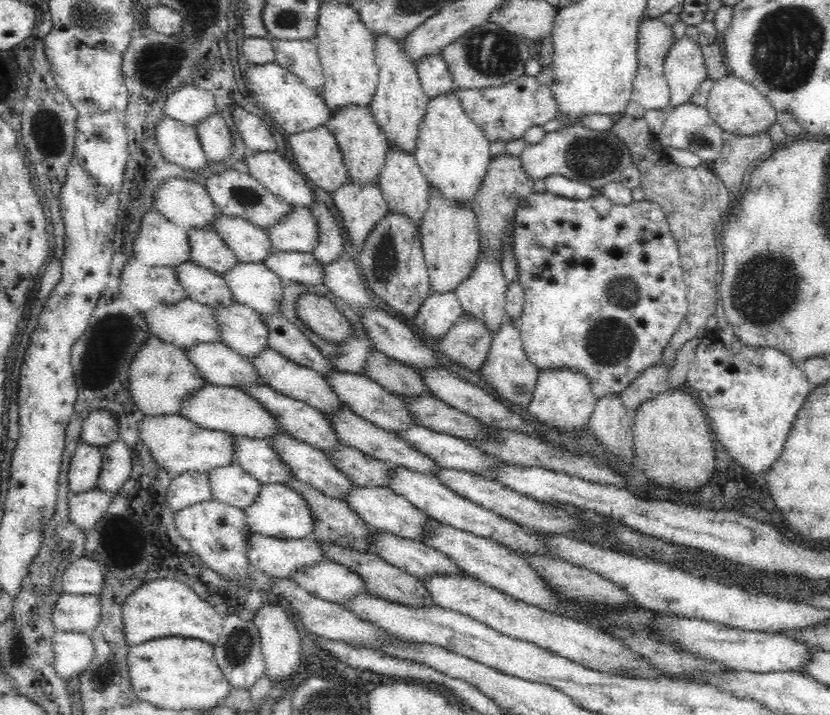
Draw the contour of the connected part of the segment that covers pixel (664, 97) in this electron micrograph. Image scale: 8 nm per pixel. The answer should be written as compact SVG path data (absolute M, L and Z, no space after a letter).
M642 18L637 36L638 68L633 80L631 99L645 110L666 110L669 104L669 84L663 73L663 60L676 38L670 26L658 19Z

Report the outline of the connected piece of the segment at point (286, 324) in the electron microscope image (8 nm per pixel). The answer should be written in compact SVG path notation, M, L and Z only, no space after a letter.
M278 312L258 314L267 330L266 344L296 364L314 369L323 375L333 366L324 355L296 328Z

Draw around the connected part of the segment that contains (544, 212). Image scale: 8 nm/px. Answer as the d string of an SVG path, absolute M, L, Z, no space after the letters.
M534 192L527 196L515 214L513 226L512 253L517 270L517 281L523 290L524 304L522 318L516 324L523 351L528 362L540 373L545 371L570 370L586 376L590 384L591 396L596 400L606 396L621 396L626 388L648 368L652 368L662 360L664 348L668 346L671 336L677 331L682 320L686 318L688 303L686 285L679 268L678 243L667 223L664 211L659 204L643 200L632 201L628 205L613 203L606 195L597 193L590 200L570 200L549 192Z

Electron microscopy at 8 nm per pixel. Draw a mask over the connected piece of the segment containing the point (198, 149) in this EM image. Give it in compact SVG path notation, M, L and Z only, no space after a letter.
M164 115L155 127L156 144L167 161L189 170L206 166L207 158L196 135L195 126L182 124Z

